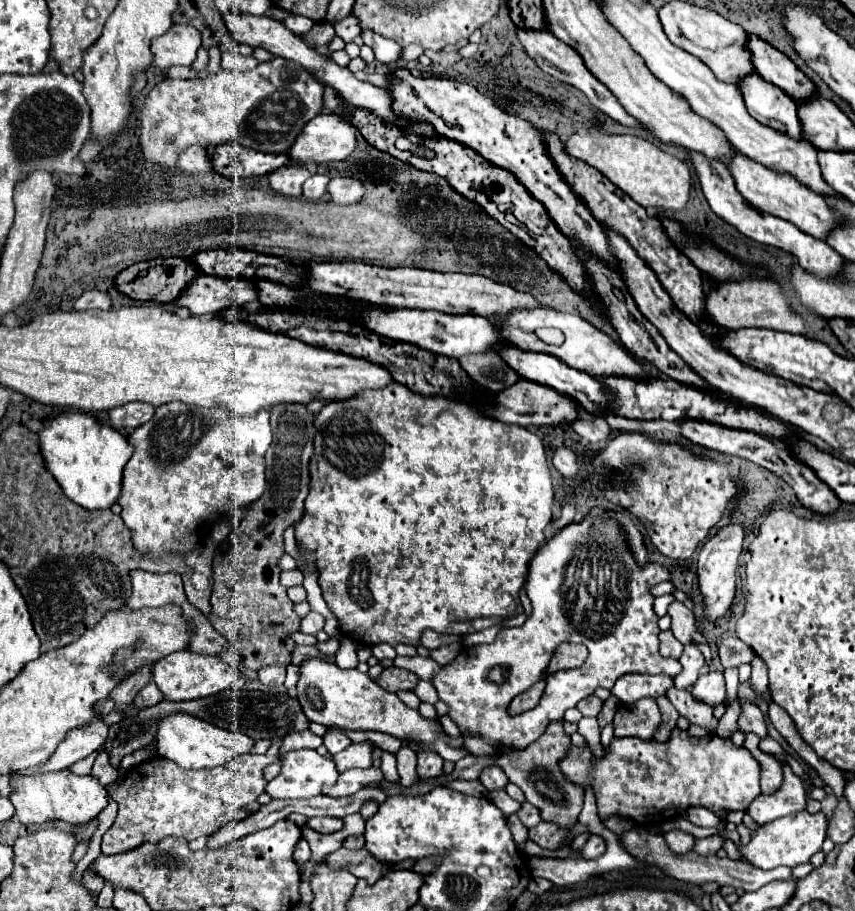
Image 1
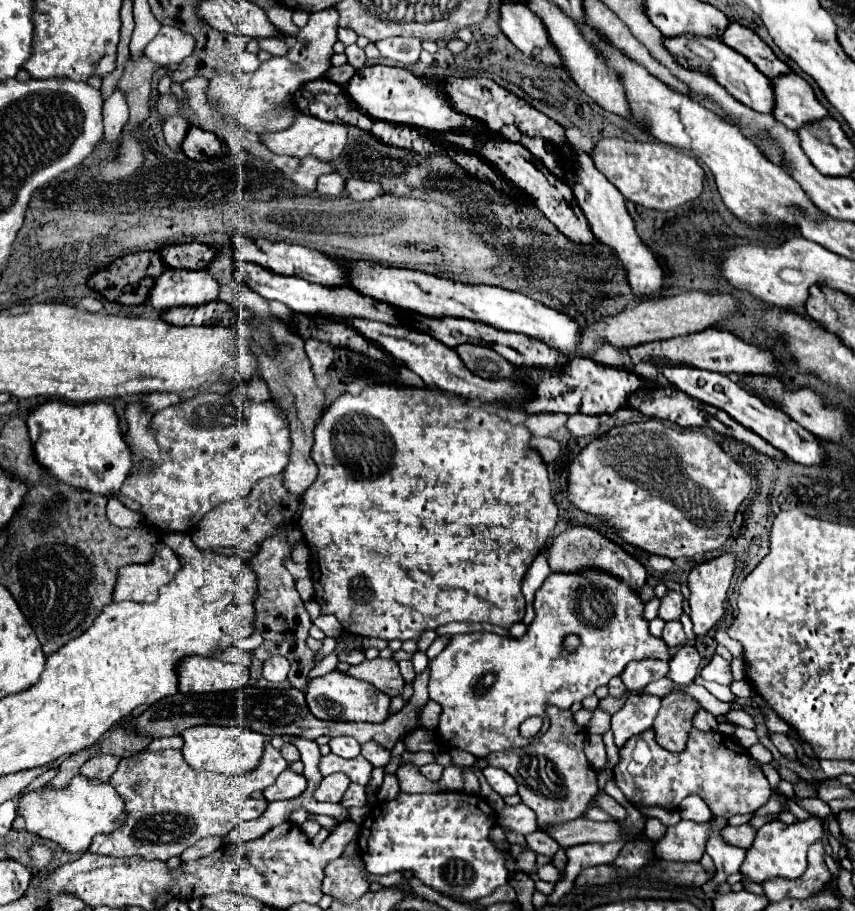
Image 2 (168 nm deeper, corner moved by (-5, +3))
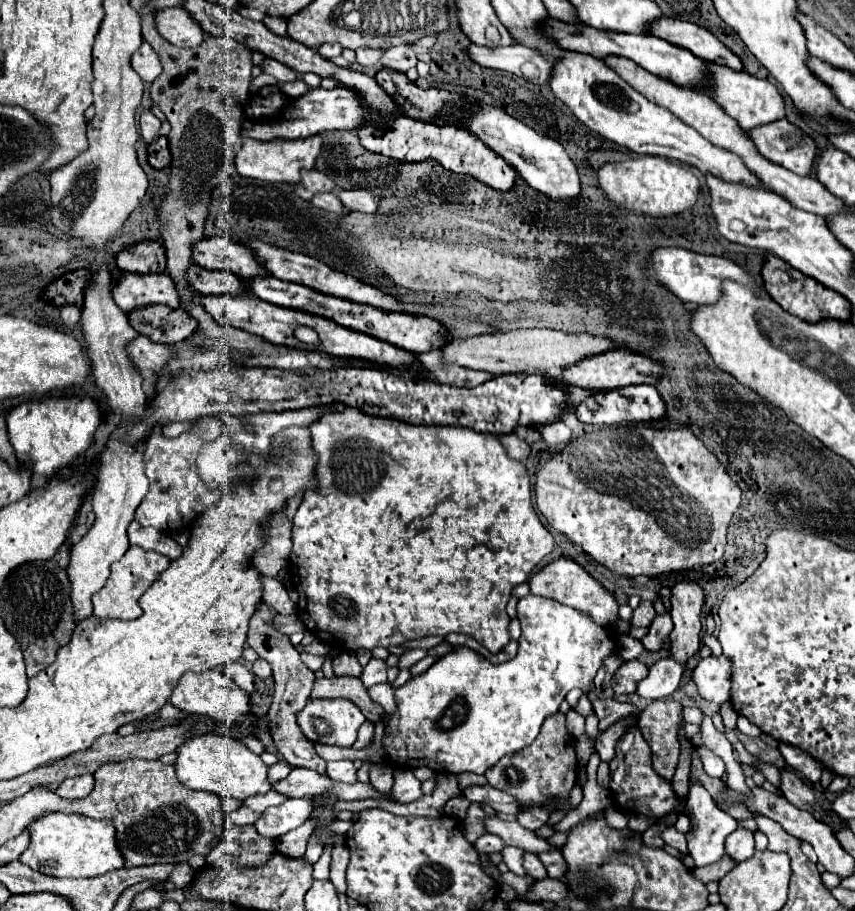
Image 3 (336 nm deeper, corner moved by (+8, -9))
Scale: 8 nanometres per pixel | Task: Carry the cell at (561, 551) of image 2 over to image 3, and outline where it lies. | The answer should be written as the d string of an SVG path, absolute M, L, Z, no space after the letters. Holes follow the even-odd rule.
M561 557L557 561L549 563L545 569L541 569L539 573L535 573L529 579L529 587L531 587L533 595L543 595L543 597L555 599L563 605L569 605L581 613L587 613L593 621L599 621L599 625L607 625L607 627L617 625L617 609L619 609L617 601L593 577L589 577L581 565L577 565L571 559Z

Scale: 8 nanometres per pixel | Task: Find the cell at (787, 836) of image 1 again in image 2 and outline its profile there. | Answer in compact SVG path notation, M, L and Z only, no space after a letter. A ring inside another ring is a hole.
M808 817L806 821L796 821L792 825L786 825L782 821L770 821L758 829L758 839L754 839L752 847L746 851L746 859L740 867L740 873L756 883L762 883L770 877L796 879L806 869L806 853L810 845L822 841L826 835L828 831L820 817Z

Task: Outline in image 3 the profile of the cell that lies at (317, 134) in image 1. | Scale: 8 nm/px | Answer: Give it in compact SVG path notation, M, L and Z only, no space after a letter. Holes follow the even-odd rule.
M311 135L305 139L273 139L273 141L255 141L255 139L243 139L241 151L235 157L237 173L247 179L267 181L267 183L299 183L301 181L301 169L313 169L315 159L321 151L321 137Z

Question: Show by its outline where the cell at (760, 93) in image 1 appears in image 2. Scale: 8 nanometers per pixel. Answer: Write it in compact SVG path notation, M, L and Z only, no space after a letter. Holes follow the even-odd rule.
M682 35L682 37L674 37L674 39L664 39L668 51L678 59L680 65L688 67L688 69L698 69L704 71L708 75L712 75L724 89L728 89L728 93L732 93L732 97L736 97L740 103L744 103L746 107L758 111L758 113L768 113L772 115L774 111L774 103L776 103L776 93L772 89L772 83L766 75L762 75L752 61L748 61L744 55L740 55L738 51L730 49L728 45L724 45L722 41L716 39L708 39L708 37L694 37L694 35ZM696 39L702 47L706 47L712 53L710 57L700 57L690 49L690 41Z

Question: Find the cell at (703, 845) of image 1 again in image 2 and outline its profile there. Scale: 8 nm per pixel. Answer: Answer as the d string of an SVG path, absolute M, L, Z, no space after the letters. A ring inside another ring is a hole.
M726 825L722 831L720 831L722 839L730 845L738 845L738 847L744 847L748 849L754 841L754 835L756 831L750 827L750 825L740 825L740 827L732 827L732 825Z

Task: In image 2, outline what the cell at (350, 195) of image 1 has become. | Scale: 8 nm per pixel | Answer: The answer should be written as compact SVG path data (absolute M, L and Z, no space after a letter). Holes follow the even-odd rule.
M348 179L346 181L346 195L354 201L368 201L378 195L382 195L382 187L374 181L362 181L362 179Z

